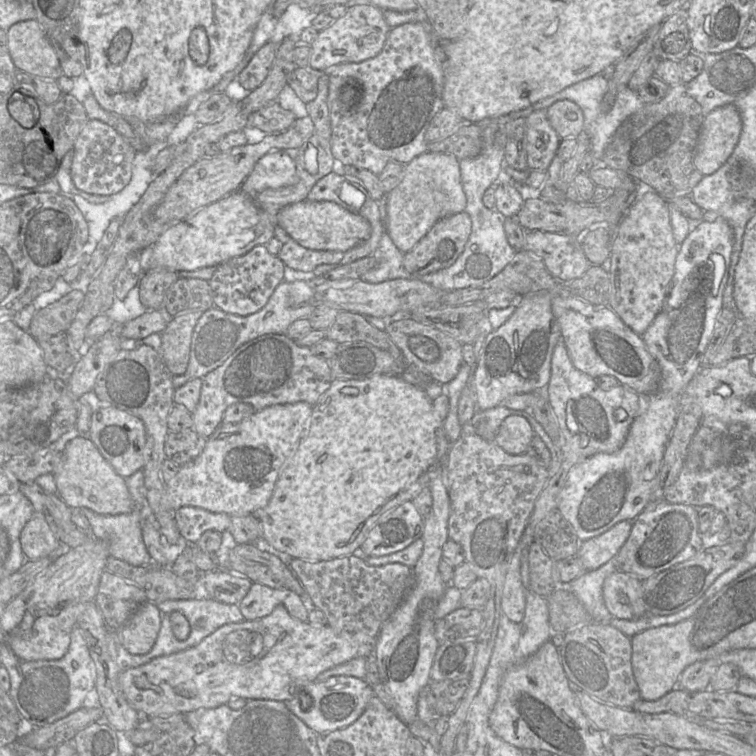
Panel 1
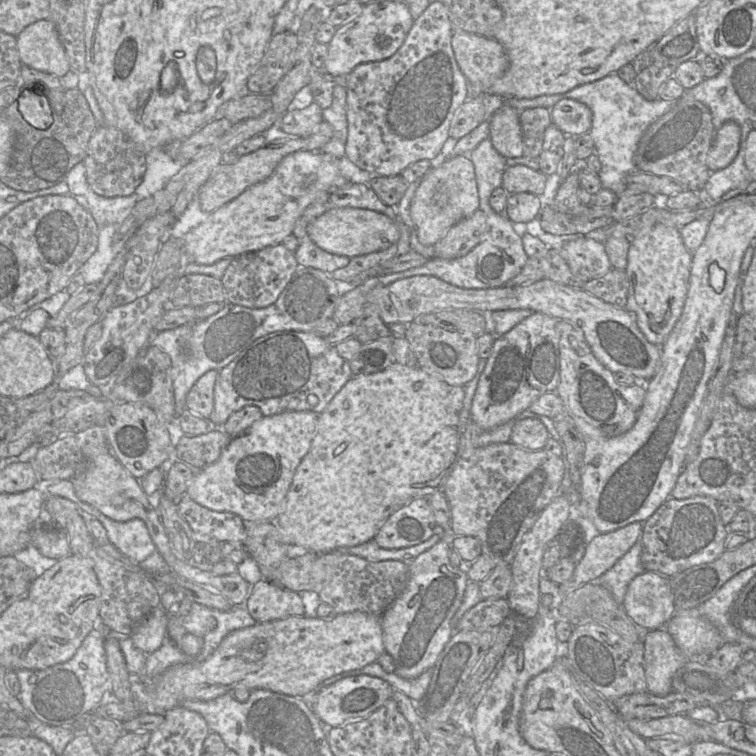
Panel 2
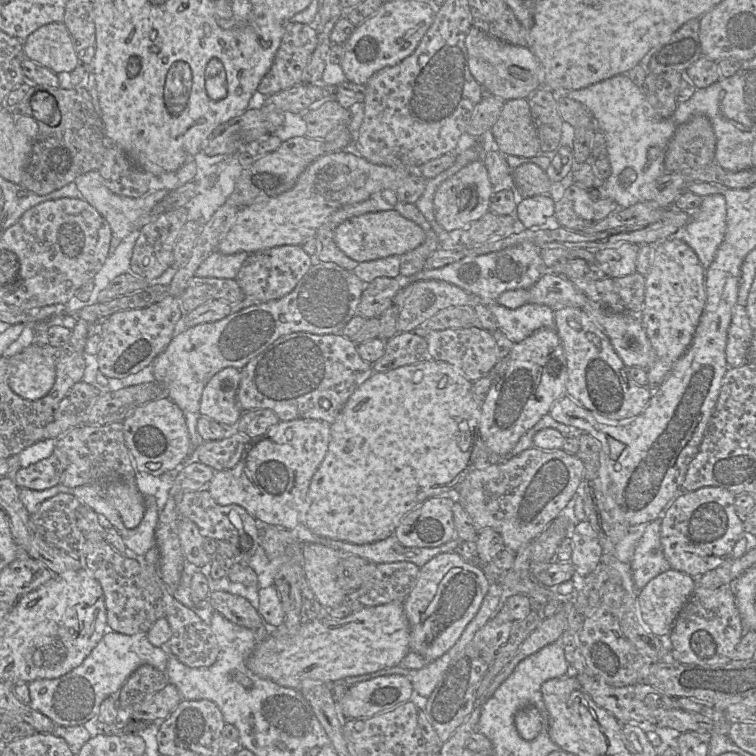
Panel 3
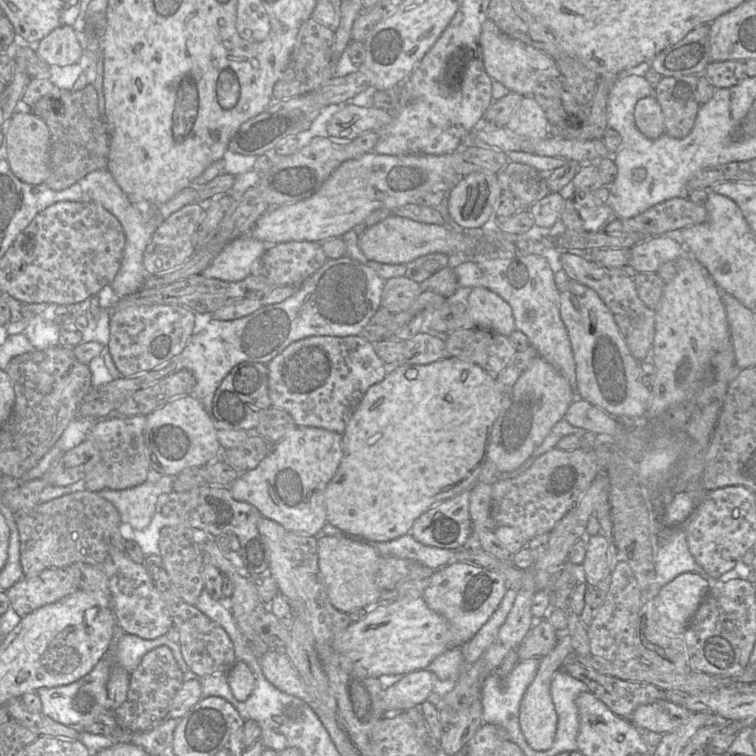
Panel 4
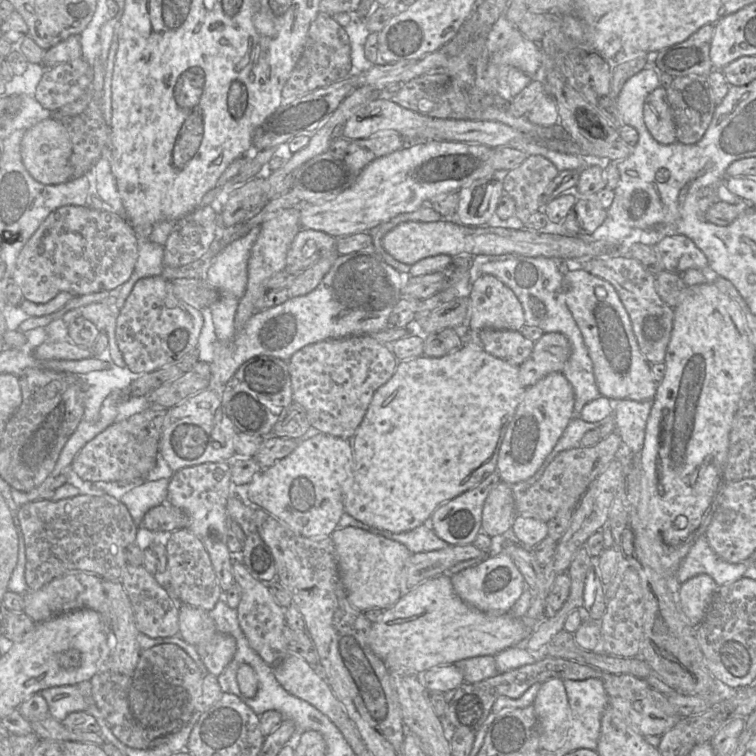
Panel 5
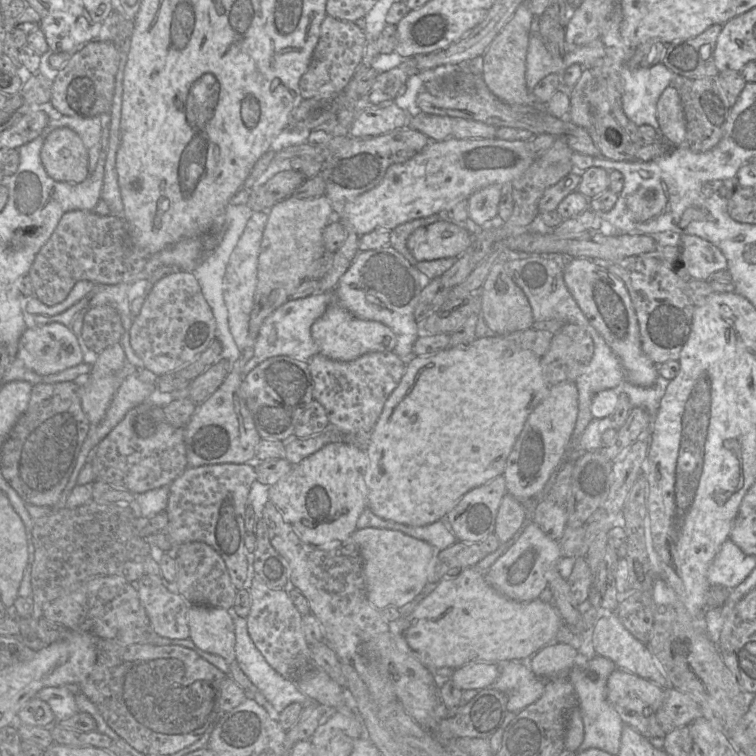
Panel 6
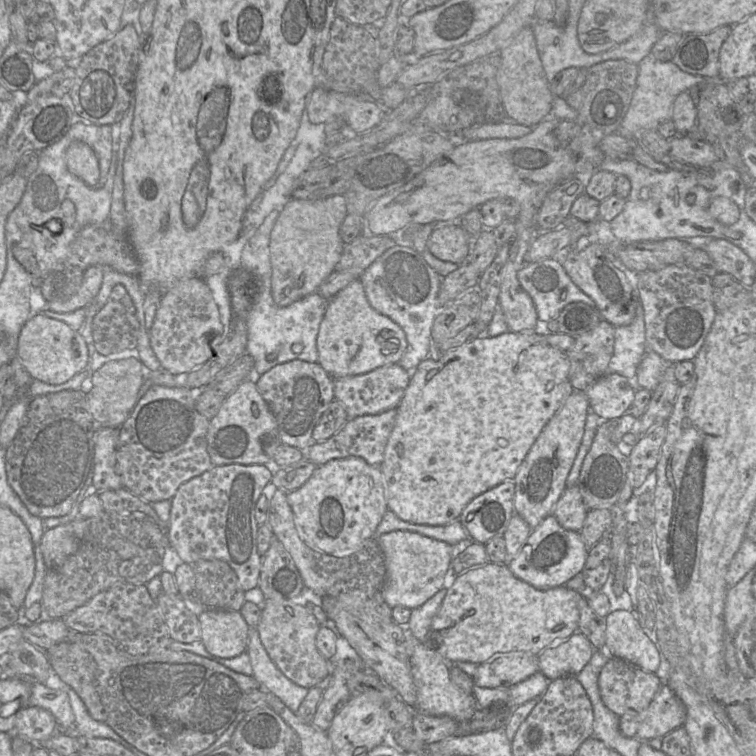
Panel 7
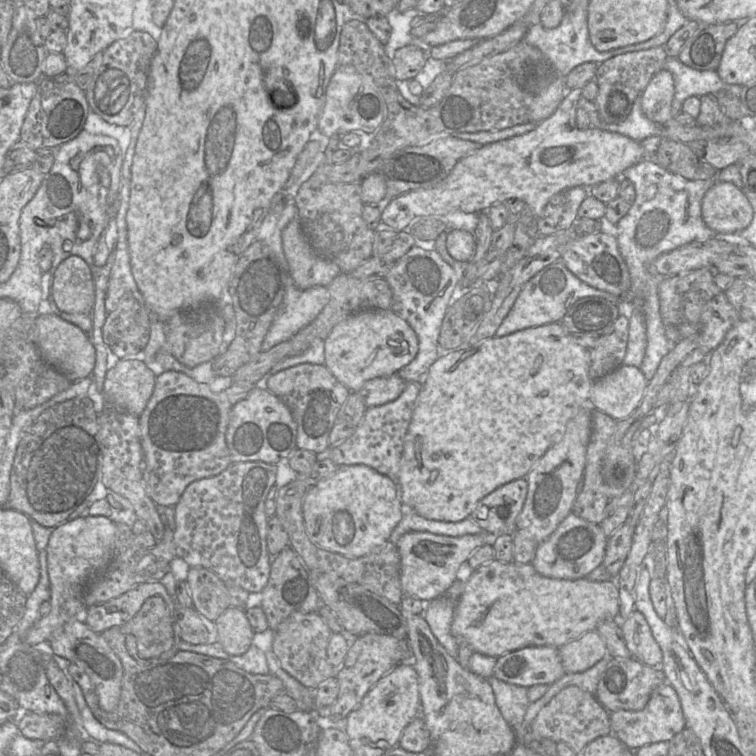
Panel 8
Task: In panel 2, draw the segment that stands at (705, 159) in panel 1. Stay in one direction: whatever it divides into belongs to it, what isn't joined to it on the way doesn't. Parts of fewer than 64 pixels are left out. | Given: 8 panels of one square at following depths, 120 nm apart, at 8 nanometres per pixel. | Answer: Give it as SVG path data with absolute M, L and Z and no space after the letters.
M734 121L725 122L715 131L713 144L708 152L706 164L711 172L728 166L739 151L740 126Z

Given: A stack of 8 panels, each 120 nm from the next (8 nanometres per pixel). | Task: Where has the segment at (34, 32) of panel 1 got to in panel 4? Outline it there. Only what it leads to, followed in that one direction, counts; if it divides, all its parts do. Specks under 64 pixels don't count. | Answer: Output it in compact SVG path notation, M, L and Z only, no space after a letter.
M71 26L54 29L34 47L48 65L73 65L78 63L83 54L77 32Z

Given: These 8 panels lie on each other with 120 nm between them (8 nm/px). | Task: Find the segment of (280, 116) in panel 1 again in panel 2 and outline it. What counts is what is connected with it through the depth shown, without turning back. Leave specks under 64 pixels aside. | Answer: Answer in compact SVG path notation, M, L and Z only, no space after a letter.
M312 102L303 109L287 110L277 121L287 134L306 137L312 134L324 121L323 109Z

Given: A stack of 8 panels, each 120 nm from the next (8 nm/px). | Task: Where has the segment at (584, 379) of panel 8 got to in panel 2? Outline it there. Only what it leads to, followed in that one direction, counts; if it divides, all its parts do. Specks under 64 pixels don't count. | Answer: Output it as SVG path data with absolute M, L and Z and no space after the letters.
M393 364L382 371L352 377L336 394L327 408L319 414L316 434L308 453L296 468L286 495L283 511L277 516L276 527L287 544L303 546L311 552L329 552L340 547L352 547L372 540L387 518L415 498L428 496L442 490L445 481L459 458L460 434L458 414L446 405L450 390L444 380L433 376L420 367Z

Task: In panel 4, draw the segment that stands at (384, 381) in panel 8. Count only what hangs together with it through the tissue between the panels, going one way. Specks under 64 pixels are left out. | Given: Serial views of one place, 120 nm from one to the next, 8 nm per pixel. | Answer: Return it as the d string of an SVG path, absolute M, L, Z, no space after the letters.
M360 335L303 338L287 346L267 365L272 407L287 411L297 426L324 428L341 434L345 432L366 391L387 375L385 363L375 352L374 343Z

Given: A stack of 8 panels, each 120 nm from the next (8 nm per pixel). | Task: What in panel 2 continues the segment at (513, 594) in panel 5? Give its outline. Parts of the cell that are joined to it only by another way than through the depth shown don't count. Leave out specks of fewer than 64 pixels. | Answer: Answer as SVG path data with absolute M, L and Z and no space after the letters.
M446 535L414 560L405 589L381 616L385 653L394 661L393 673L401 678L414 679L432 670L454 633L453 617L462 604L469 579L466 572L450 563L453 537Z

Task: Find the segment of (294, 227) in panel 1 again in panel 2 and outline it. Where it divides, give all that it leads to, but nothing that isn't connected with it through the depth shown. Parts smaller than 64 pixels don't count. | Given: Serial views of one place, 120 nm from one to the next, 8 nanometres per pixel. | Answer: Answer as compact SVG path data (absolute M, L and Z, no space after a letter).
M333 208L307 226L310 239L321 249L339 256L353 258L384 250L398 242L400 232L396 223L386 215L368 209Z

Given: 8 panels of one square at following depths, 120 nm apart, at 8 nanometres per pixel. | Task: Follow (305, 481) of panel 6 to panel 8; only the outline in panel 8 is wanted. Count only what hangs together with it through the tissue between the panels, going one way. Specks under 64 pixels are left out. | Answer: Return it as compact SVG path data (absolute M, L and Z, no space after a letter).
M364 464L339 465L327 478L311 486L303 498L305 529L317 546L358 558L389 540L401 520L401 490L397 481Z

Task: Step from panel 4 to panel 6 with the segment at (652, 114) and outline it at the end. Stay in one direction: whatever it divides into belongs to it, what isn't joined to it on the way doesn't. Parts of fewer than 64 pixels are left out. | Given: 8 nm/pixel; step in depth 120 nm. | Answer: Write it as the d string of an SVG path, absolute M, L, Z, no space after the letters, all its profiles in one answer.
M667 86L657 102L657 119L661 135L673 146L685 145L686 121L678 90Z

